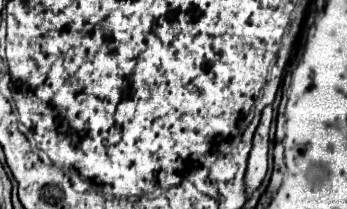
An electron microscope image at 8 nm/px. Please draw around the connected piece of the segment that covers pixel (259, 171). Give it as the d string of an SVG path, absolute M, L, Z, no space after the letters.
M272 106L262 112L256 136L254 136L254 146L248 158L248 172L246 172L246 188L248 192L254 192L268 170L268 132L270 132L270 120L272 120Z

